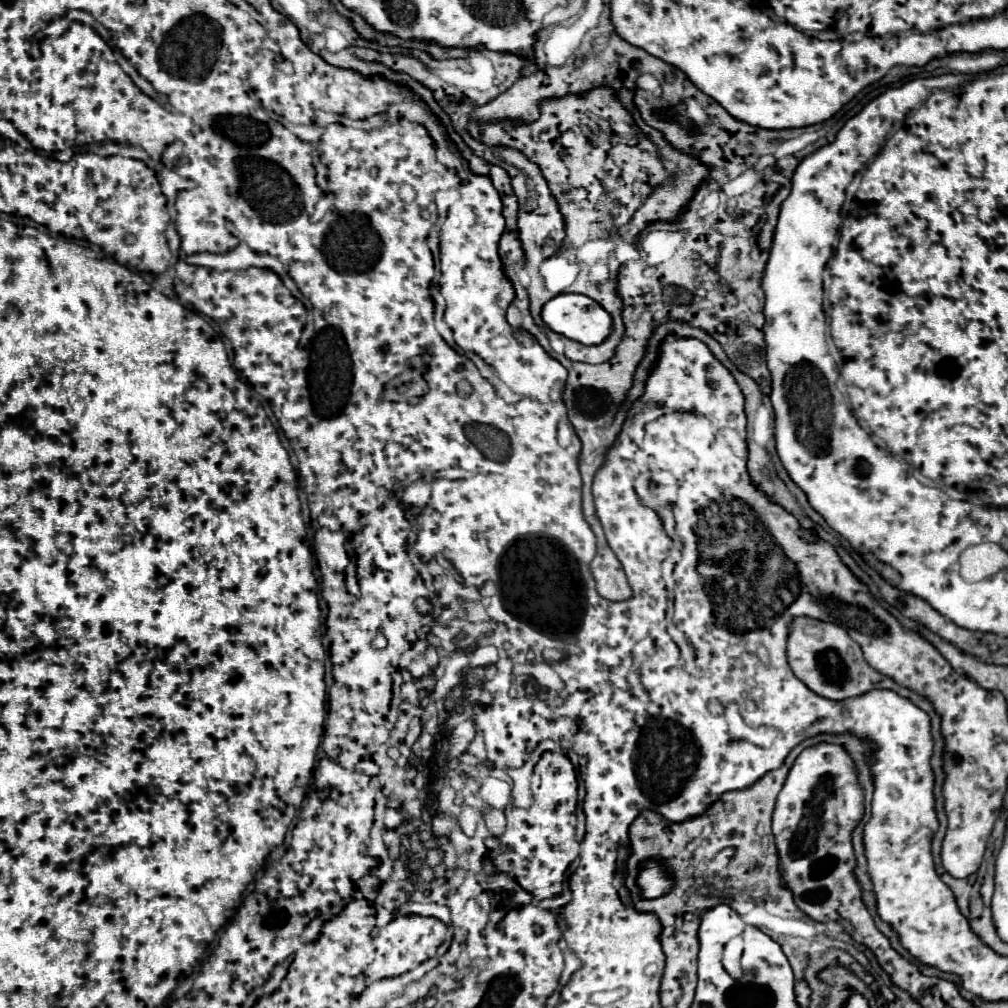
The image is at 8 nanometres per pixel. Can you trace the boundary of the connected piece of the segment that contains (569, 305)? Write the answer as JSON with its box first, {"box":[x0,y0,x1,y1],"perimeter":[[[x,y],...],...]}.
{"box":[541,294,611,346],"perimeter":[[[559,294],[559,296],[551,298],[541,308],[541,318],[549,330],[553,330],[553,332],[557,332],[569,340],[581,342],[585,346],[601,344],[611,332],[611,316],[595,300],[591,300],[583,294]]]}

